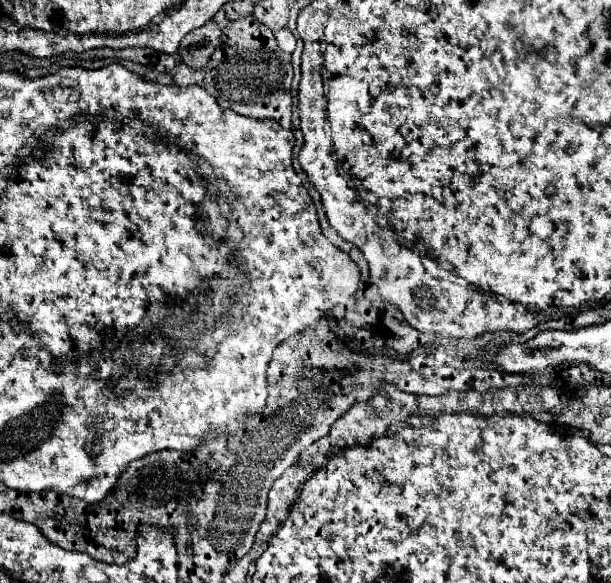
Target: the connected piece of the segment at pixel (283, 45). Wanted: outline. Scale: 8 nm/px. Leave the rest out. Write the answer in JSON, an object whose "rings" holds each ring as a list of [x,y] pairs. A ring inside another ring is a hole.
{"rings":[[[287,27],[285,29],[279,29],[275,33],[275,37],[277,37],[277,45],[279,45],[281,51],[293,53],[293,49],[295,49],[295,37],[293,37],[293,33]]]}

